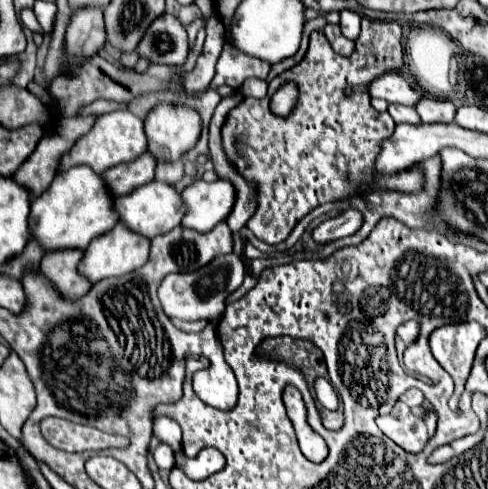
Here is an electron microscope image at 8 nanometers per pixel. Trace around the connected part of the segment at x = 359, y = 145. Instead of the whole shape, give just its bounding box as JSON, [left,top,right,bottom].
[222,19,426,243]

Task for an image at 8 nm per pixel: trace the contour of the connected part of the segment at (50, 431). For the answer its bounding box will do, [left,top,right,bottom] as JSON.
[40,417,108,451]

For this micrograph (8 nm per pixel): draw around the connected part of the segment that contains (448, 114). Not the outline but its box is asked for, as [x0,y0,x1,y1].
[416,97,456,123]

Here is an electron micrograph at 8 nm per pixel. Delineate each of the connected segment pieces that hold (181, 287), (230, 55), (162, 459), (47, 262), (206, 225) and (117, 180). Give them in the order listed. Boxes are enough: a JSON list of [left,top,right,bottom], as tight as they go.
[[158,255,244,321],[208,43,270,89],[154,443,174,471],[40,251,90,301],[182,181,234,233],[100,153,156,197]]

